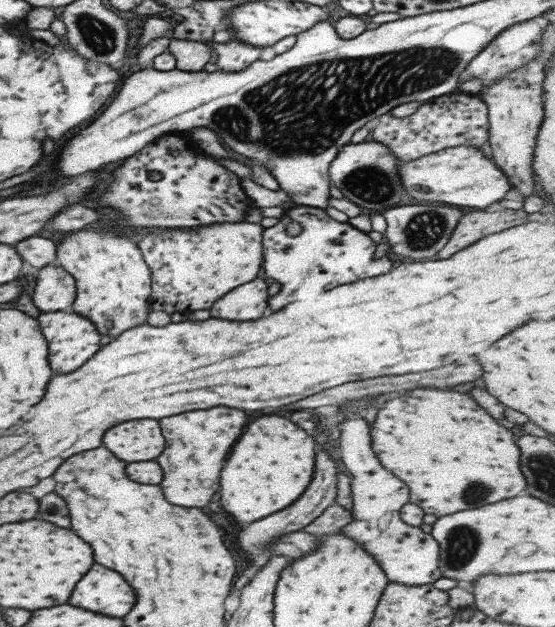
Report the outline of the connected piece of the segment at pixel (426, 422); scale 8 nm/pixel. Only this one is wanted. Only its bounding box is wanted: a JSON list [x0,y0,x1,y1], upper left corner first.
[369,389,524,518]

